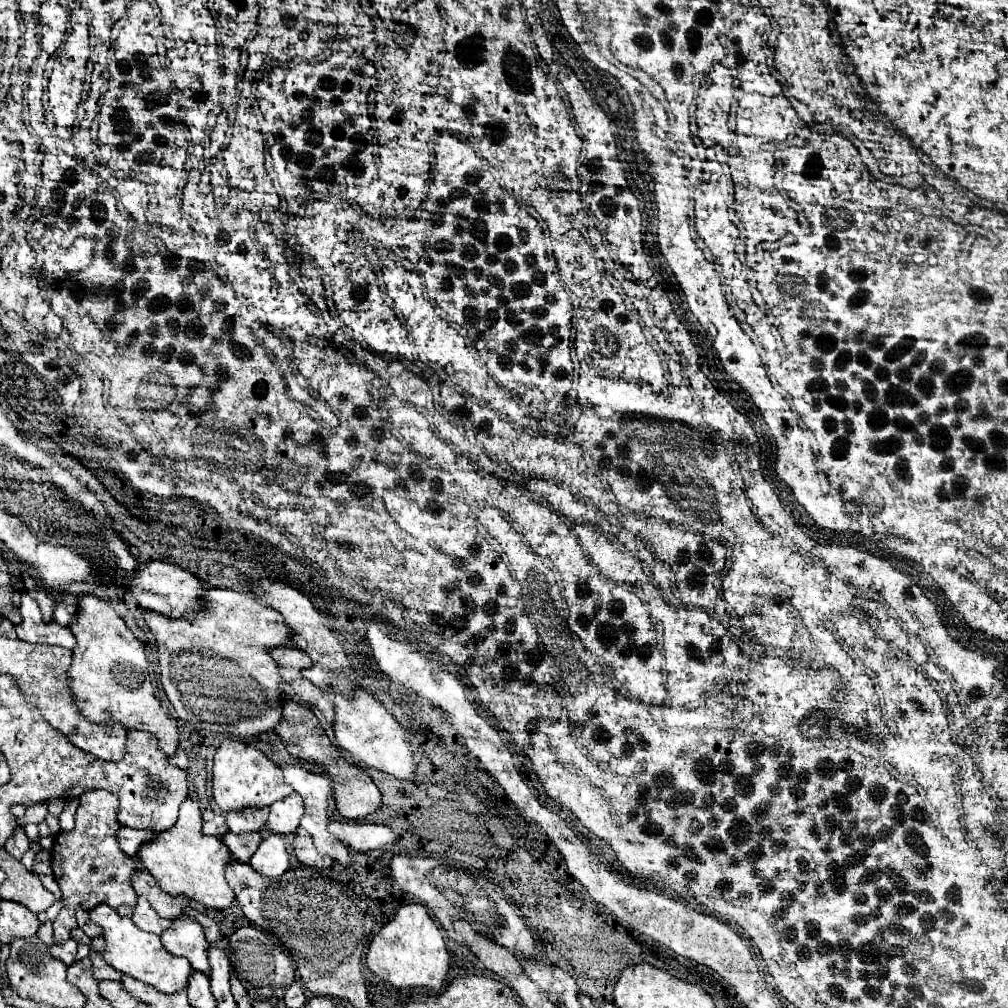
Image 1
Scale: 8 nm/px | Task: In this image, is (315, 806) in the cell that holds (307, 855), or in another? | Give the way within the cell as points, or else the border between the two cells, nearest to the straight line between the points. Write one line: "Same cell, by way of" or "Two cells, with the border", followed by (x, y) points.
Two cells, with the border (299, 828), (304, 828), (306, 831), (308, 831), (308, 833), (313, 837), (316, 849), (321, 854), (327, 855)

